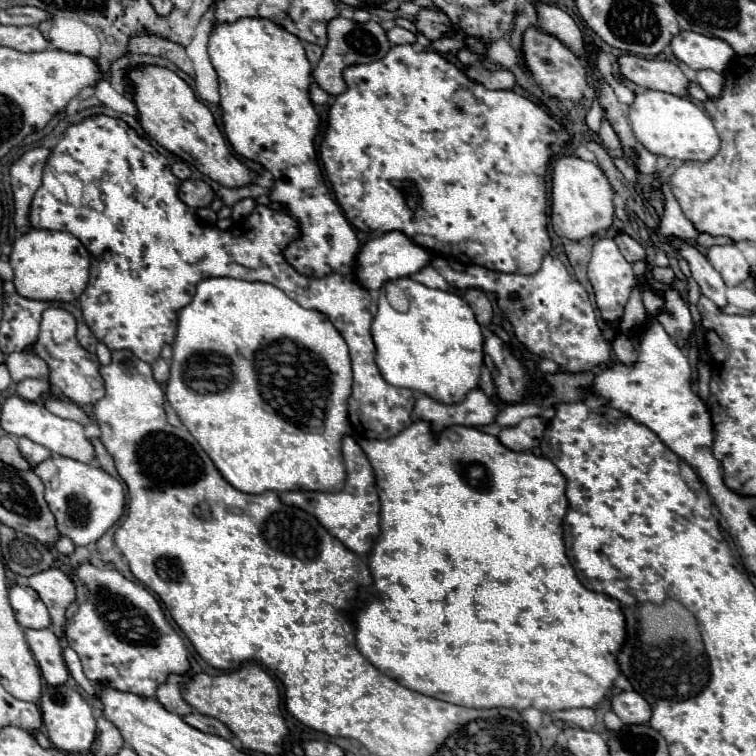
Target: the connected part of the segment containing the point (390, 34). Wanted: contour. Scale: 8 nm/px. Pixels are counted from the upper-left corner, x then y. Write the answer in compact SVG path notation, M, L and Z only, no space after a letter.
M393 27L393 29L387 29L387 39L393 43L393 45L401 45L401 43L415 43L415 33L403 29L403 27Z

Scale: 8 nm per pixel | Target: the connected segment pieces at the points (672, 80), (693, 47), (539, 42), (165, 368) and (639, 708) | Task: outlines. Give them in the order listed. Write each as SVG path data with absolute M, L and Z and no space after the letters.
M621 53L617 57L617 63L619 63L621 75L639 87L665 91L673 95L687 95L689 79L683 75L681 67L675 63L645 59L629 53Z
M681 31L677 37L673 37L671 47L675 57L695 71L713 69L723 73L723 69L735 57L733 47L729 47L729 43L723 39L707 37L695 31Z
M531 27L525 31L525 37L523 37L523 53L525 53L525 61L535 83L547 95L553 95L561 101L565 99L579 101L583 97L583 89L587 89L587 69L559 39Z
M157 359L153 363L153 377L157 383L167 383L169 381L169 365L163 361L163 359Z
M623 691L613 697L613 711L627 723L627 725L637 725L637 723L649 723L653 711L637 691Z

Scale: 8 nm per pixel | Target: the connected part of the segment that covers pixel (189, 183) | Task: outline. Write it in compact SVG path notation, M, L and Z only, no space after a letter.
M187 179L179 187L179 199L183 203L187 203L189 207L195 207L195 209L209 207L213 197L215 197L213 189L201 179Z

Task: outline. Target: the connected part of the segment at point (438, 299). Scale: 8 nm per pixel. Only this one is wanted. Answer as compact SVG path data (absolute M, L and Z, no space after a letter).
M411 277L385 283L385 293L387 293L387 299L381 293L379 311L371 325L371 333L377 347L377 367L381 375L385 377L385 381L395 387L421 391L441 403L461 403L461 399L465 399L467 393L477 387L481 363L483 363L482 327L479 327L473 309L457 293L425 287L413 281Z

